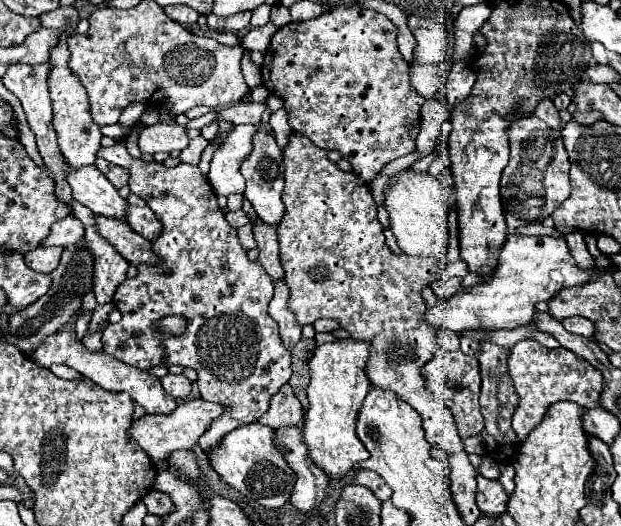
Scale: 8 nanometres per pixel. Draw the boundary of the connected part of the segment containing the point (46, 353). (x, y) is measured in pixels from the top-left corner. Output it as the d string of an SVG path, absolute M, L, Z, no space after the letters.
M57 332L53 336L49 336L47 340L43 340L43 344L33 352L33 362L39 366L49 368L51 364L65 364L77 372L81 372L85 378L93 380L95 384L99 384L105 390L113 390L113 392L127 392L137 404L141 404L145 408L147 414L169 414L177 408L177 402L161 388L159 378L151 376L145 370L139 370L135 366L123 364L119 360L115 360L113 356L105 354L105 352L89 352L77 338L73 332Z

